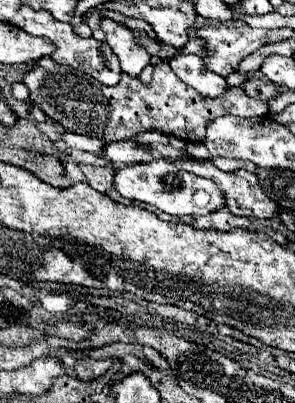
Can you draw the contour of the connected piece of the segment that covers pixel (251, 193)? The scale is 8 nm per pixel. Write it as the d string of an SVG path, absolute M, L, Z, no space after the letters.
M183 160L183 164L177 164L177 166L193 174L199 174L203 178L215 180L227 192L227 208L235 216L273 218L279 214L279 206L265 196L259 182L255 180L255 174L247 170L223 172L215 168L211 160L199 160L199 162Z

